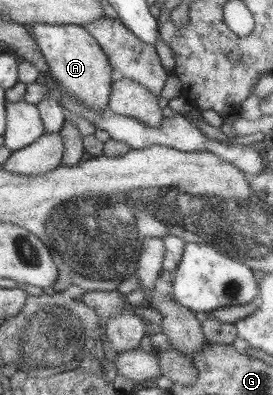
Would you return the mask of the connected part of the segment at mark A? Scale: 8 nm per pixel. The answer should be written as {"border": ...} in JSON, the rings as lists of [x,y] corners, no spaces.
{"border":[[[36,22],[30,24],[28,29],[58,88],[78,101],[84,109],[104,112],[110,99],[111,83],[116,75],[94,38],[81,25],[74,24]]]}

